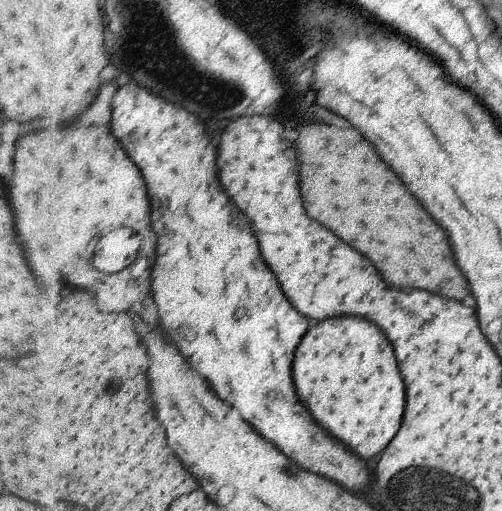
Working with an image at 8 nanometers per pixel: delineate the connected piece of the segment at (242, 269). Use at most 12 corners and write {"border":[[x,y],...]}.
{"border":[[136,81],[144,171],[170,337],[316,475],[364,459],[296,397],[308,331],[218,179],[200,119]]}

